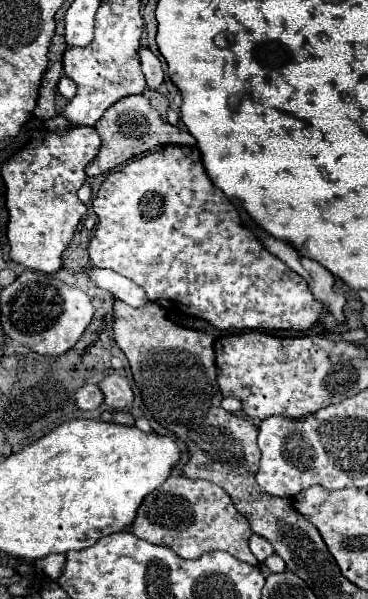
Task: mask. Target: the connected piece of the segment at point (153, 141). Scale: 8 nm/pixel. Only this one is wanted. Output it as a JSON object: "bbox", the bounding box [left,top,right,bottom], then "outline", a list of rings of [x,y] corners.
{"bbox":[85,95,195,177],"outline":[[[129,95],[129,97],[123,97],[121,101],[117,101],[113,107],[109,107],[109,111],[105,111],[101,121],[97,121],[95,129],[103,143],[101,143],[99,155],[85,169],[87,177],[103,175],[103,173],[115,169],[117,165],[141,155],[145,151],[153,151],[161,145],[191,145],[191,147],[195,145],[195,139],[191,133],[165,123],[159,117],[159,113],[151,107],[147,97],[143,97],[143,95]]]}

